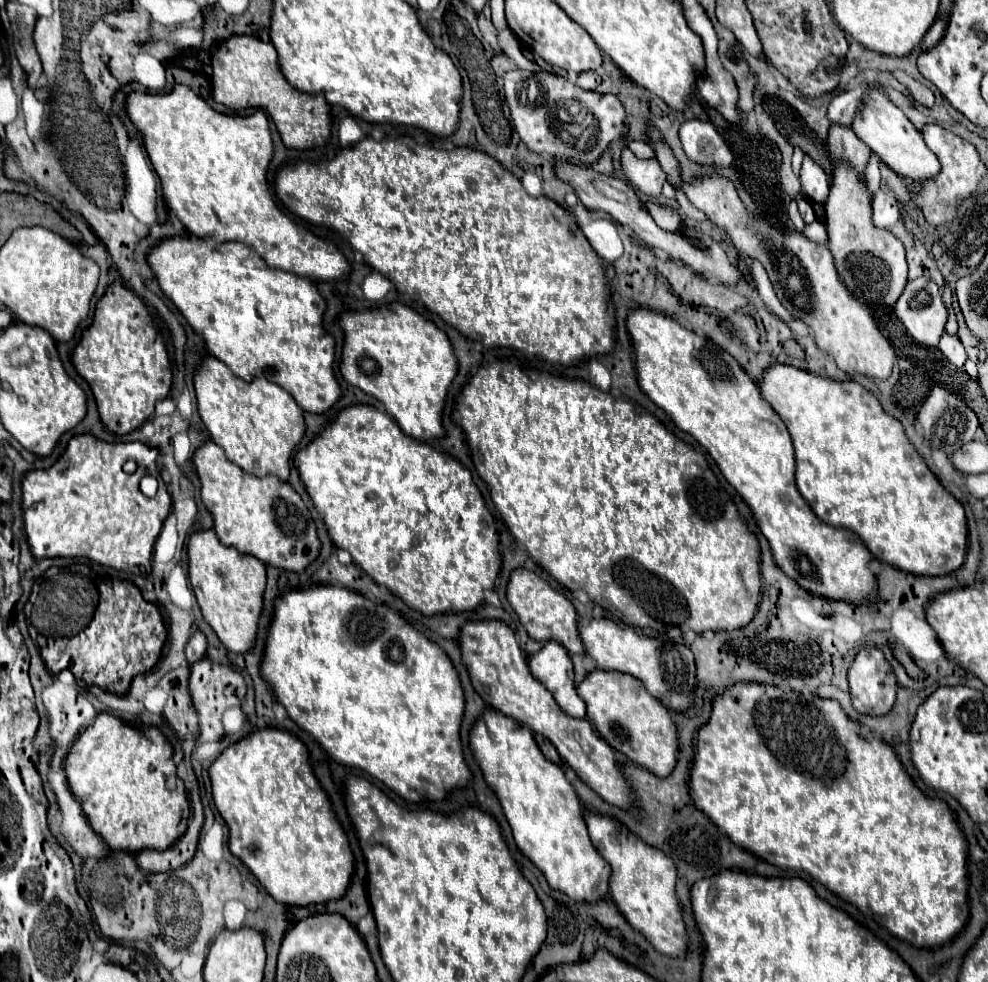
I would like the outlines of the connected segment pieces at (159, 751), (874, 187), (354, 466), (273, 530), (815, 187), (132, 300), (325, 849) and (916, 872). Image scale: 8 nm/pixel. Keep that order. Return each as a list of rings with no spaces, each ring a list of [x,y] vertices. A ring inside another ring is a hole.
[[[99,713],[71,747],[65,759],[67,785],[93,831],[111,851],[165,851],[181,837],[181,803],[187,803],[187,795],[183,781],[175,775],[171,755],[173,747],[159,729],[143,727],[139,731],[109,713]],[[171,775],[173,793],[167,789]]]
[[[871,153],[871,161],[865,173],[865,181],[867,181],[867,191],[871,195],[871,199],[877,195],[877,191],[881,189],[881,177],[879,177],[879,157],[875,153]]]
[[[351,405],[351,407],[345,407],[343,411],[339,411],[339,415],[331,423],[327,423],[319,431],[319,435],[303,451],[299,451],[295,455],[295,467],[299,471],[299,477],[301,477],[303,485],[305,485],[311,501],[315,503],[319,515],[325,521],[327,533],[333,539],[333,543],[339,549],[349,551],[355,565],[359,565],[375,583],[387,587],[393,595],[401,597],[411,609],[423,613],[423,615],[435,615],[435,613],[445,613],[445,611],[471,611],[479,603],[483,603],[483,591],[485,589],[493,589],[493,583],[497,579],[499,565],[501,565],[499,537],[497,537],[497,531],[495,531],[493,517],[491,517],[489,509],[485,507],[481,491],[473,483],[471,473],[465,467],[461,467],[455,459],[445,457],[443,453],[433,451],[429,445],[417,443],[415,439],[407,437],[389,415],[377,411],[371,405]]]
[[[213,441],[203,443],[193,455],[193,467],[201,483],[201,501],[213,517],[213,529],[221,543],[257,557],[265,565],[287,571],[303,571],[319,555],[317,527],[303,499],[289,483],[275,475],[257,477],[231,463]]]
[[[805,155],[801,167],[801,187],[815,203],[825,203],[829,197],[829,177],[809,155]]]
[[[121,281],[107,287],[95,309],[93,325],[83,333],[71,355],[75,371],[89,383],[101,423],[117,435],[141,427],[155,411],[155,403],[169,395],[171,367],[153,319],[145,303]]]
[[[275,727],[257,729],[215,759],[209,779],[215,807],[229,827],[231,853],[247,865],[275,901],[283,905],[311,905],[345,895],[353,873],[353,853],[325,791],[309,767],[309,753],[297,737]]]
[[[747,683],[733,685],[727,691],[717,693],[711,703],[709,721],[699,727],[697,743],[695,743],[695,759],[689,775],[689,795],[699,811],[703,811],[723,835],[727,835],[735,845],[751,851],[759,859],[791,871],[805,871],[815,881],[825,885],[829,891],[837,893],[847,903],[855,905],[863,915],[875,917],[879,925],[885,925],[891,933],[899,931],[899,939],[915,945],[915,947],[939,947],[951,941],[967,923],[969,907],[967,907],[967,847],[963,845],[963,833],[955,823],[951,809],[939,799],[927,799],[915,783],[909,779],[905,769],[901,767],[895,751],[881,739],[873,739],[861,733],[859,723],[851,721],[841,705],[835,699],[813,697],[805,701],[795,691],[781,691],[775,685],[763,683]]]

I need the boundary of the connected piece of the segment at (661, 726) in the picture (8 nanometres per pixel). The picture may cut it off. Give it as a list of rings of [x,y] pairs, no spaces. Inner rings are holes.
[[[591,671],[579,683],[577,693],[587,705],[587,719],[615,751],[659,777],[667,777],[673,771],[677,755],[673,717],[655,697],[645,691],[639,679],[619,671]]]

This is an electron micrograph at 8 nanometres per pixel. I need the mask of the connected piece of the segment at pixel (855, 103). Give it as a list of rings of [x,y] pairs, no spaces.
[[[861,85],[857,89],[851,89],[851,91],[845,91],[837,97],[833,97],[833,101],[829,103],[827,107],[827,119],[833,123],[833,125],[851,125],[853,117],[855,117],[855,111],[861,103],[861,97],[867,89],[871,89],[873,85]]]

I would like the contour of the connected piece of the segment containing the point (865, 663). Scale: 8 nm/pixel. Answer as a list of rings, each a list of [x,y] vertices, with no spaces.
[[[867,647],[867,649],[859,651],[859,655],[855,657],[855,661],[849,669],[849,687],[851,687],[853,707],[859,713],[871,715],[871,717],[887,715],[891,711],[891,707],[895,705],[895,697],[897,697],[897,689],[899,689],[889,661],[885,659],[883,651],[877,647]]]

